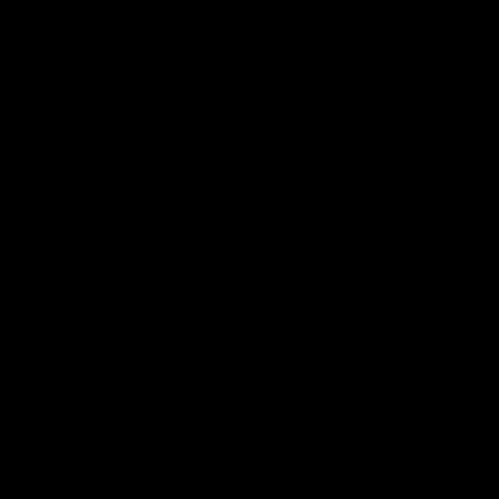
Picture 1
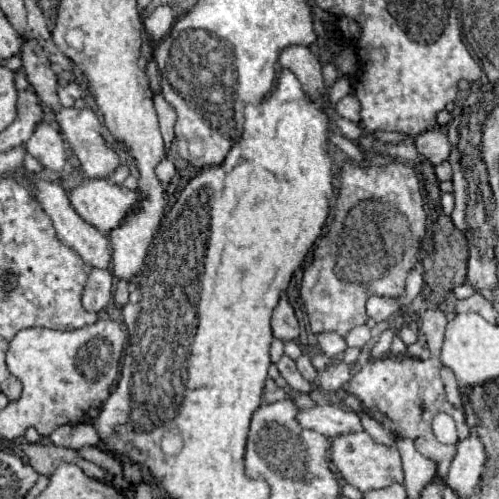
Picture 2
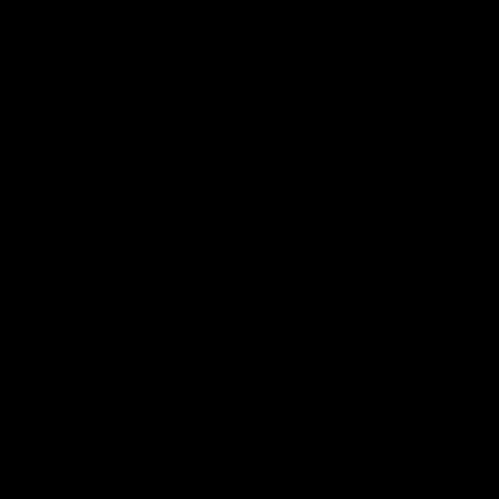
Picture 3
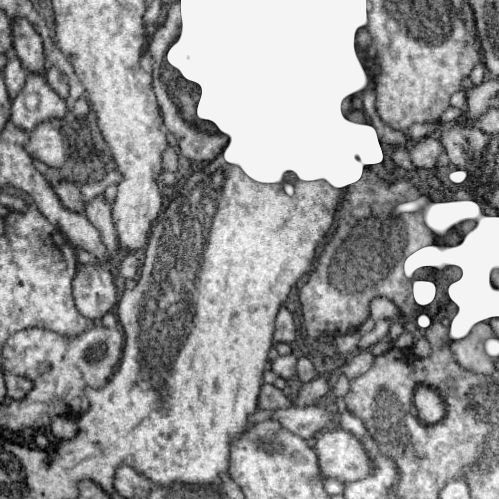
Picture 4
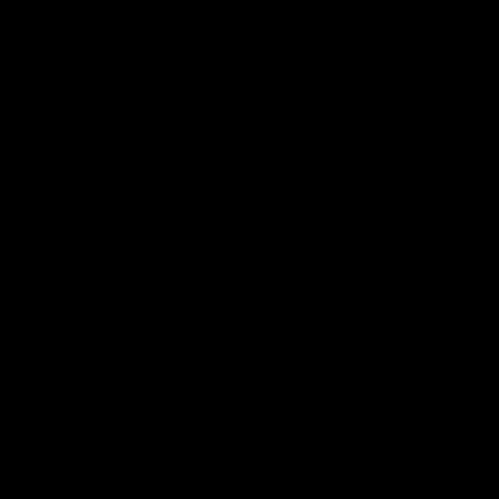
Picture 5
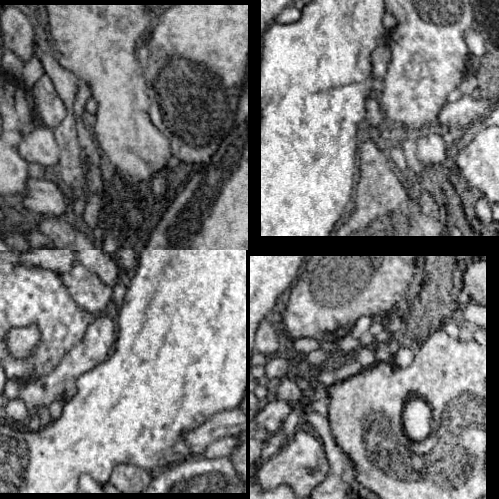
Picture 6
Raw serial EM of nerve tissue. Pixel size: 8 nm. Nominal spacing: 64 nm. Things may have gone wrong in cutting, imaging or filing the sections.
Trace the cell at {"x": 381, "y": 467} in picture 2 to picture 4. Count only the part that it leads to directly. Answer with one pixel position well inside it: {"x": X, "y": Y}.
{"x": 341, "y": 455}

